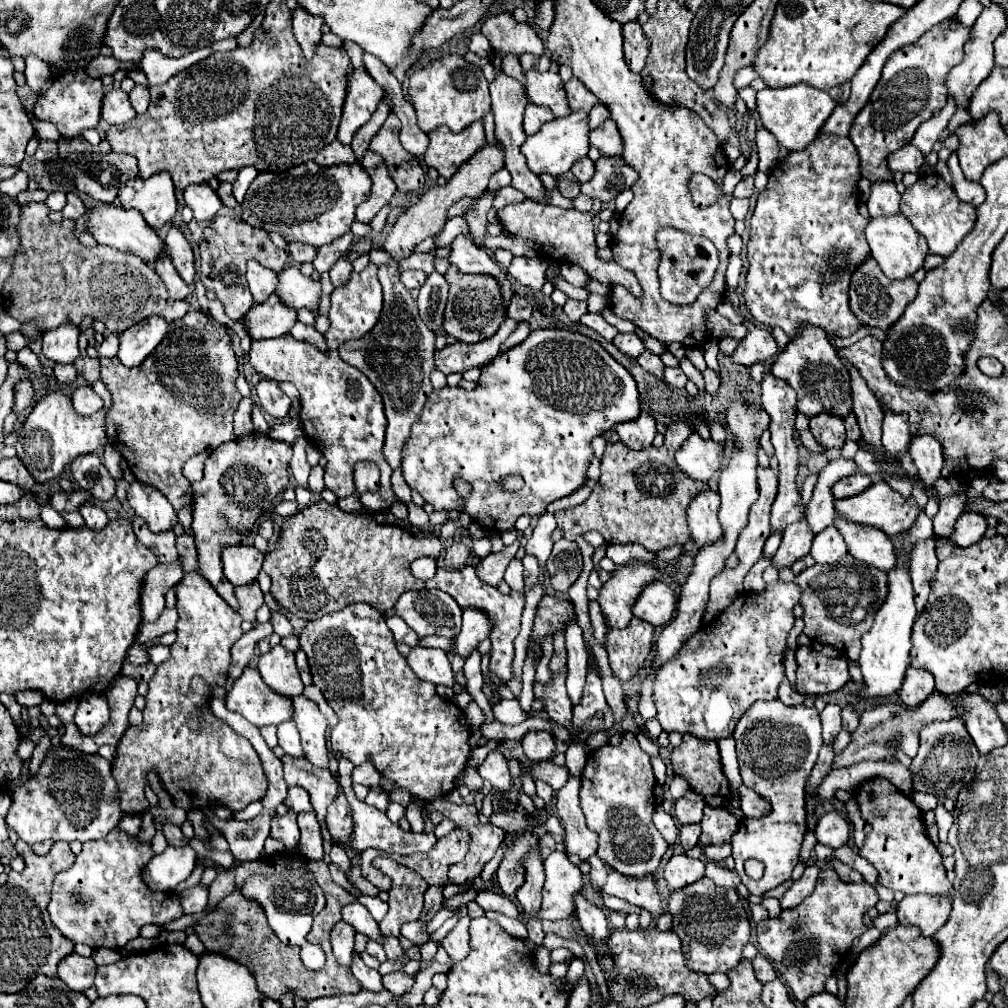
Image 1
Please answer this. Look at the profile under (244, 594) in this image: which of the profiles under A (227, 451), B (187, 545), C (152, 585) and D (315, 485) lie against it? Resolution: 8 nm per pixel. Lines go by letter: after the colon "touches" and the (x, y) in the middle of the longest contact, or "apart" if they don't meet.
A: touches (236, 598)
B: apart
C: apart
D: apart

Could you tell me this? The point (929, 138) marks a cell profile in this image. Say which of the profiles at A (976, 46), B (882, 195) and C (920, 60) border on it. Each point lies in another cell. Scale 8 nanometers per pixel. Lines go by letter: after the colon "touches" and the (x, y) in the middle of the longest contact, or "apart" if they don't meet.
A: touches (953, 101)
B: apart
C: touches (919, 126)

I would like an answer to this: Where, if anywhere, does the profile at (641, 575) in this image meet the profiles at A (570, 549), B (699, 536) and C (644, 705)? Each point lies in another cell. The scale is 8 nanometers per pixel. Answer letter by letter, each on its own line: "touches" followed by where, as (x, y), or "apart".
A: apart
B: apart
C: apart

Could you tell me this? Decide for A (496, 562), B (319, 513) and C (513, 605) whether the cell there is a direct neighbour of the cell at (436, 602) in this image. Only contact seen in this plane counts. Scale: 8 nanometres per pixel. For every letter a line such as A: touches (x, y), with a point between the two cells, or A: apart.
A: apart
B: touches (406, 591)
C: touches (449, 595)

